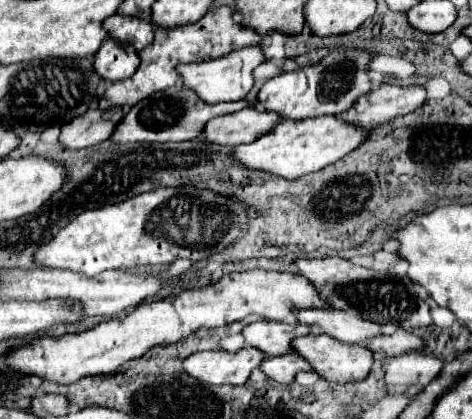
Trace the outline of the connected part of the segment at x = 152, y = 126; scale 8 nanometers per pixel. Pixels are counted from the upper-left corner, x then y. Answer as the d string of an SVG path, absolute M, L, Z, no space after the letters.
M170 87L164 91L158 91L150 95L148 99L136 103L118 123L112 137L116 143L168 143L168 141L190 141L198 139L202 135L204 125L218 117L228 115L234 111L240 111L246 107L246 101L234 101L234 103L216 103L208 105L200 101L190 89L186 87Z

